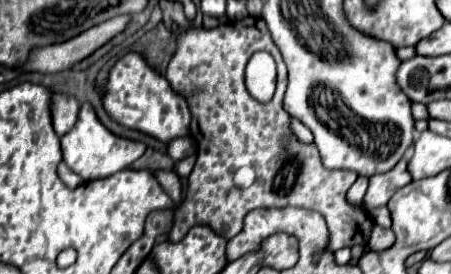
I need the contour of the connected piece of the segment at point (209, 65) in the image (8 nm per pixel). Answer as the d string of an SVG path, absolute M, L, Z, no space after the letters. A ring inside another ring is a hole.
M247 16L247 18L243 18L243 20L233 20L233 22L223 24L223 26L213 28L213 30L205 30L205 28L177 30L177 26L175 26L175 32L177 32L177 52L175 52L173 60L169 62L167 80L169 80L169 84L173 84L173 86L171 86L173 90L177 90L177 92L181 92L181 94L185 94L185 96L189 98L187 102L189 102L189 110L191 110L191 138L193 138L195 144L197 144L197 162L195 162L193 172L191 172L189 178L187 178L187 194L185 194L181 206L175 210L173 228L169 230L169 242L179 242L179 240L183 240L183 236L189 232L189 228L191 228L191 226L197 226L197 224L209 224L209 226L211 226L215 232L219 232L221 236L233 238L233 236L239 232L239 226L243 224L245 214L251 212L253 208L301 206L301 208L307 208L307 210L315 210L315 212L319 212L319 214L325 218L327 228L329 228L329 242L327 242L327 250L329 250L329 252L335 252L335 250L339 250L339 248L343 248L343 246L349 246L349 248L351 248L353 244L367 244L367 238L369 238L369 218L367 218L367 214L365 214L363 210L357 210L357 208L349 206L347 200L345 200L345 194L347 194L347 190L351 188L351 184L355 182L357 174L355 174L355 172L349 172L349 170L327 170L327 168L321 164L321 158L319 158L319 152L317 152L315 144L301 144L301 142L297 142L297 138L289 132L289 120L291 120L291 118L289 118L289 114L281 108L281 100L283 100L283 94L285 94L285 88L287 88L287 68L285 68L285 62L283 62L283 58L281 58L277 46L273 44L273 40L271 40L271 36L269 36L269 30L267 30L265 20ZM259 50L269 52L269 54L275 58L275 62L277 62L277 88L275 88L273 98L271 98L267 104L257 102L255 98L251 98L251 94L249 94L247 88L245 88L245 76L243 76L249 58L251 58L255 52L259 52ZM241 166L253 166L253 168L255 168L257 178L255 178L255 182L253 182L249 188L235 188L235 184L233 184L233 174L235 174L235 170L241 168Z

